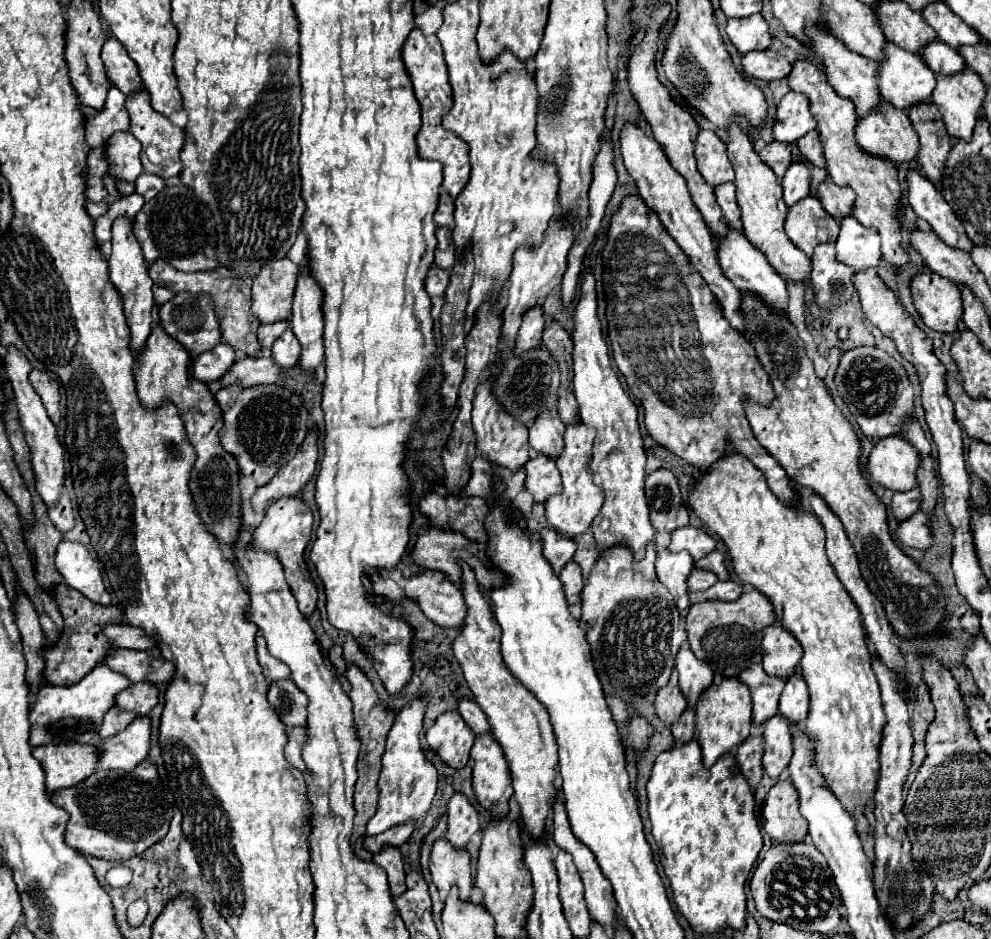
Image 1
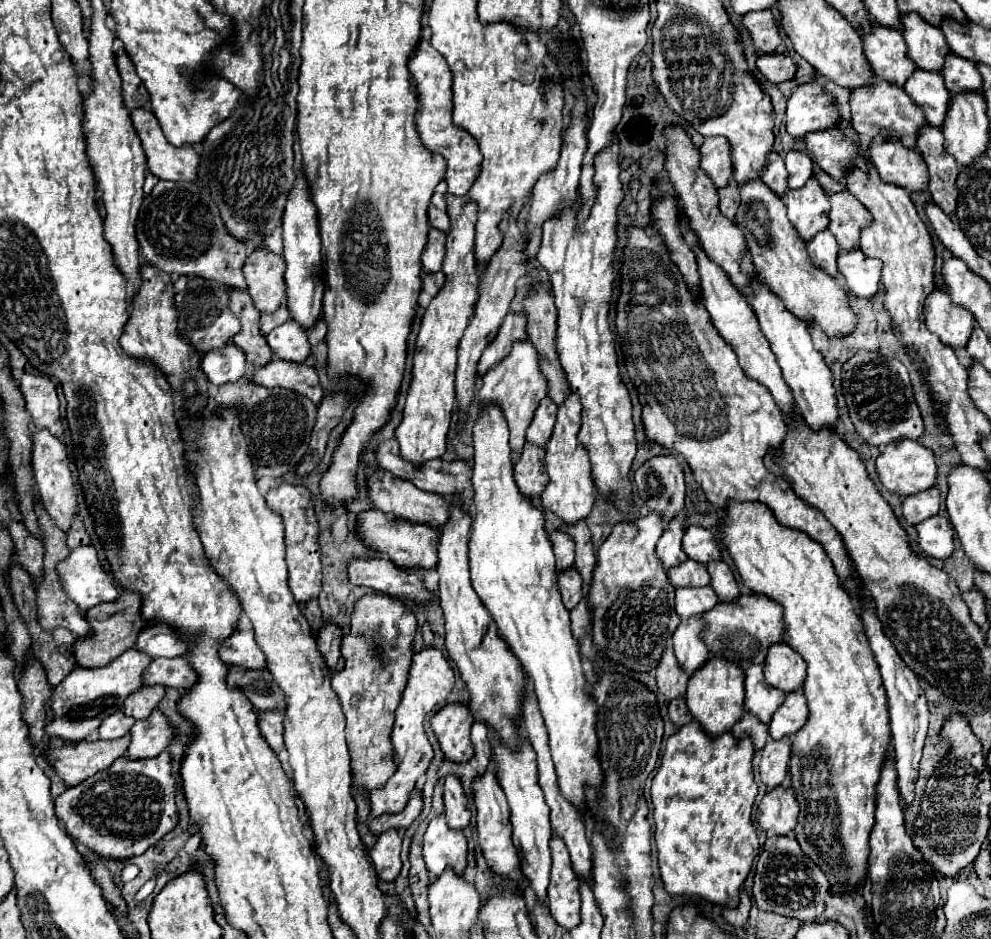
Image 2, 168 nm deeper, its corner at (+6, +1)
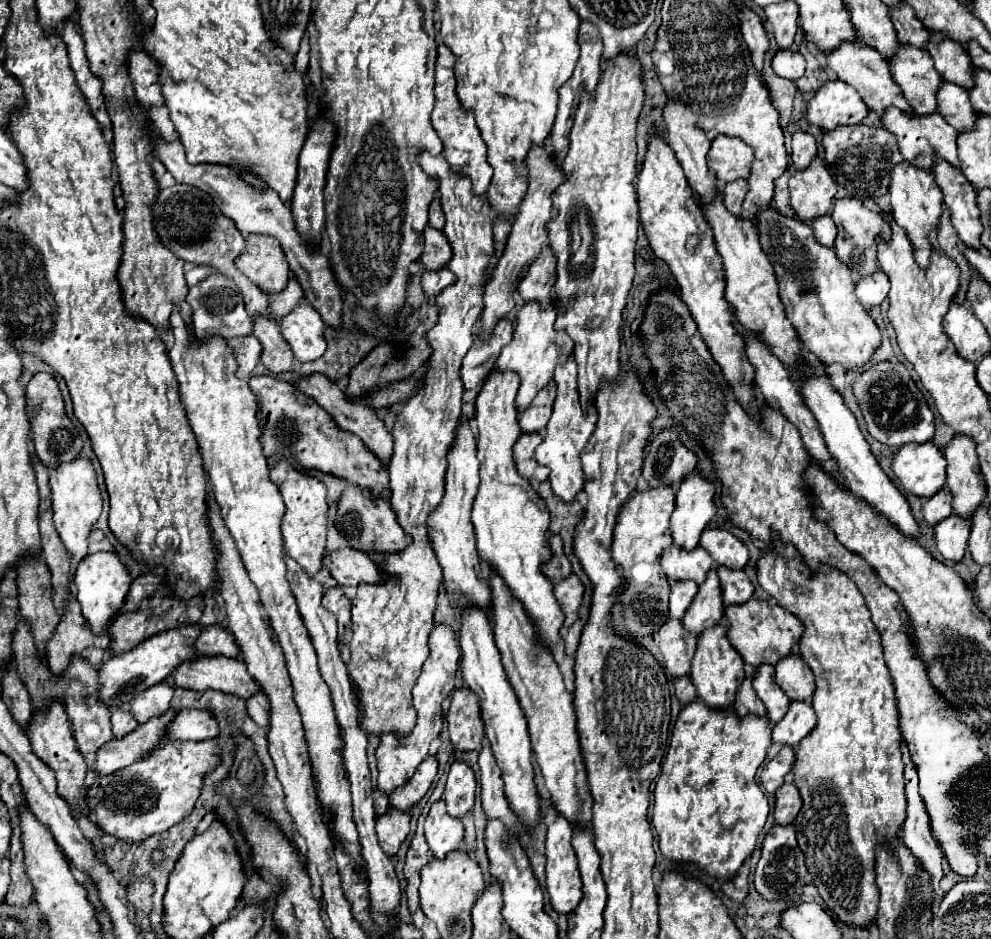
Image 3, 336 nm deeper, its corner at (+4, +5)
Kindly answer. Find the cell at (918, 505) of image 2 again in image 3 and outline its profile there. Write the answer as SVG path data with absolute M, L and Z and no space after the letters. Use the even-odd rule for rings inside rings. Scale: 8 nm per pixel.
M941 490L933 498L925 500L923 514L925 514L925 518L927 518L927 522L931 526L935 526L943 518L951 516L953 514L953 506L951 506L951 494L949 494L949 490Z

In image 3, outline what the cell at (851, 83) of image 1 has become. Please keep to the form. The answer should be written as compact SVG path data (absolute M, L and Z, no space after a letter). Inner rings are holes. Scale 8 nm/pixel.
M889 108L885 112L885 116L881 118L881 124L893 132L897 136L897 142L899 142L899 148L901 148L901 154L903 158L921 168L921 170L931 170L935 166L935 154L937 158L949 162L951 166L959 168L959 158L957 158L957 138L959 138L959 132L949 126L939 114L933 114L933 116L909 116L901 110L893 110Z

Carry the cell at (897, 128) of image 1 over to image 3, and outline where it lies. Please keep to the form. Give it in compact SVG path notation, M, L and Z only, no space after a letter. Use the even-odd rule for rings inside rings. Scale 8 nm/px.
M901 162L893 168L891 172L891 188L889 188L891 204L893 204L893 218L895 222L907 232L915 260L921 266L921 270L929 268L931 262L931 250L933 242L929 240L929 234L939 228L939 218L941 218L941 206L943 206L943 194L931 176L931 172L925 172L921 168L913 168L909 162Z

